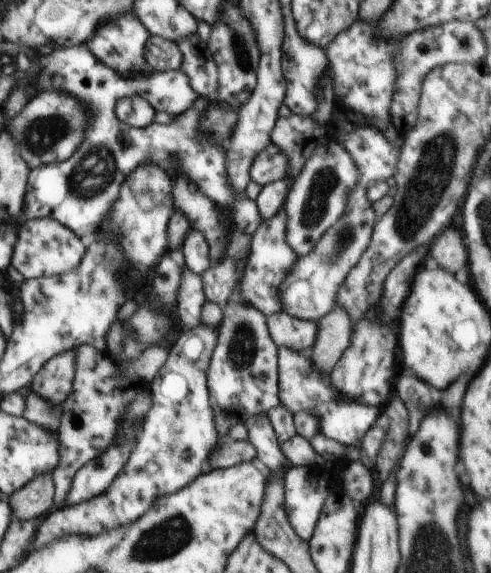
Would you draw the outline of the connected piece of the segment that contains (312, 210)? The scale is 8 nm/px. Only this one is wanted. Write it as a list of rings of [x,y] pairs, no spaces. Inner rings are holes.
[[[339,143],[322,144],[292,180],[284,203],[287,214],[287,243],[295,255],[309,254],[318,239],[343,215],[349,194],[359,179],[359,168],[352,155]]]

